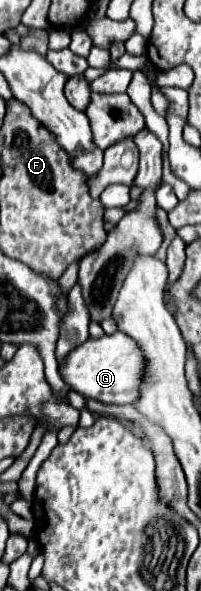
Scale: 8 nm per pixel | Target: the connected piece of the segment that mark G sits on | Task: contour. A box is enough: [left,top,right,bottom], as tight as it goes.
[59,332,143,404]

